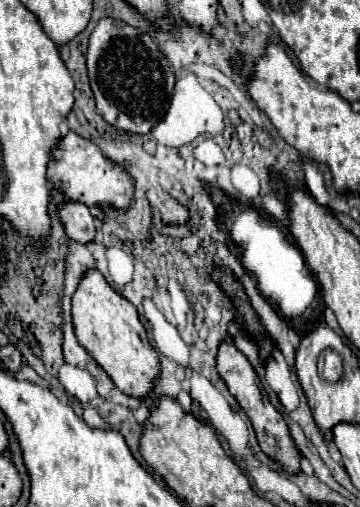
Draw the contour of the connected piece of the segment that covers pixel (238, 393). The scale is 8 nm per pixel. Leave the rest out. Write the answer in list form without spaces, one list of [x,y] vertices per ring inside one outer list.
[[[224,342],[220,344],[220,350],[218,350],[218,374],[222,376],[222,380],[226,382],[230,394],[238,400],[240,408],[246,412],[246,416],[250,418],[252,426],[254,426],[254,432],[256,432],[256,438],[258,438],[258,444],[262,448],[262,452],[272,458],[274,462],[278,462],[288,474],[298,474],[300,472],[300,452],[294,444],[294,440],[290,438],[290,430],[284,422],[284,418],[280,416],[280,412],[270,404],[268,400],[268,394],[266,390],[262,388],[260,384],[260,378],[254,370],[254,366],[246,360],[246,356],[236,350],[236,346],[232,346],[230,342]]]

